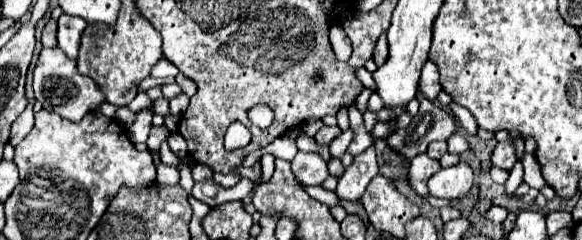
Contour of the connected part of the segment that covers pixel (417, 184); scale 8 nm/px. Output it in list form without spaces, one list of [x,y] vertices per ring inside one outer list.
[[[423,153],[423,155],[417,155],[417,157],[411,159],[407,179],[409,179],[409,187],[411,187],[419,197],[423,197],[425,201],[429,201],[433,207],[439,207],[439,209],[441,209],[441,207],[447,207],[449,201],[447,201],[447,199],[431,197],[431,193],[427,191],[427,181],[429,181],[429,177],[431,177],[435,171],[439,171],[439,169],[441,169],[439,161],[433,161],[427,153]]]

